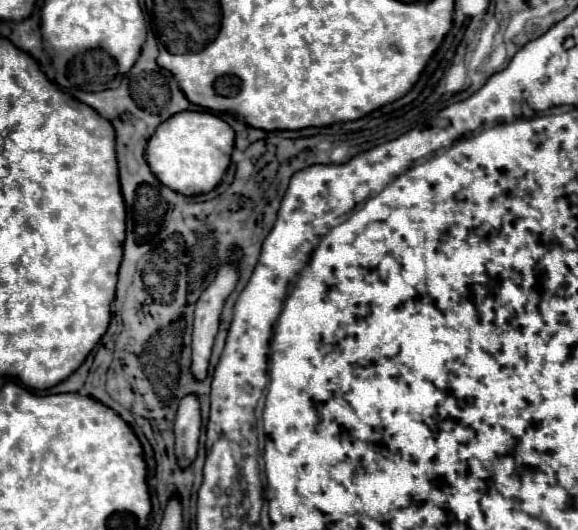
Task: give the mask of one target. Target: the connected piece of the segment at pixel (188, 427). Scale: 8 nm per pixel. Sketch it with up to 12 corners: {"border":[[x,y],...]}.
{"border":[[195,394],[181,398],[175,420],[179,466],[197,454],[201,408]]}

